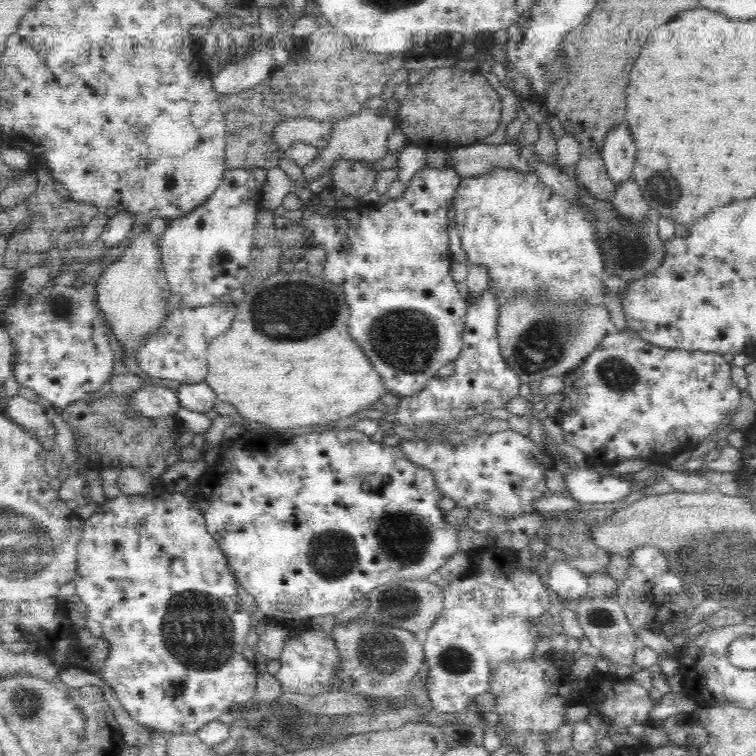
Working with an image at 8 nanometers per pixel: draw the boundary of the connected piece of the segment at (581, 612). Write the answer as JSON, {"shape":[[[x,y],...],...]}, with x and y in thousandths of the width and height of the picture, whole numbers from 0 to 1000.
{"shape":[[[770,788],[761,798],[763,799],[763,804],[759,811],[765,827],[767,827],[767,832],[771,836],[770,841],[778,844],[786,857],[794,860],[798,870],[808,872],[815,878],[837,882],[839,866],[847,852],[841,847],[841,837],[833,829],[833,824],[831,824],[831,819],[828,819],[825,806],[820,802],[820,798],[812,794],[812,791],[804,791],[804,788],[796,788],[792,794]]]}

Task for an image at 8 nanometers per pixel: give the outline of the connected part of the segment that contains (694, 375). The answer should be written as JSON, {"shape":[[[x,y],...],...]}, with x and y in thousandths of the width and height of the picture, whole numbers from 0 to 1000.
{"shape":[[[835,435],[829,438],[808,438],[796,447],[794,455],[788,458],[787,463],[767,484],[750,493],[745,500],[746,513],[742,517],[745,529],[739,541],[728,546],[728,556],[743,567],[747,579],[746,585],[772,598],[775,608],[778,608],[778,614],[782,618],[794,622],[803,616],[813,615],[825,607],[849,607],[854,611],[862,611],[862,603],[881,603],[881,601],[886,601],[892,595],[911,594],[934,578],[947,577],[950,566],[955,563],[955,558],[974,544],[974,540],[979,537],[979,529],[981,529],[980,517],[974,511],[974,507],[968,504],[966,489],[968,489],[968,484],[960,480],[956,471],[947,466],[914,466],[899,460],[873,460],[866,455],[849,450]]]}

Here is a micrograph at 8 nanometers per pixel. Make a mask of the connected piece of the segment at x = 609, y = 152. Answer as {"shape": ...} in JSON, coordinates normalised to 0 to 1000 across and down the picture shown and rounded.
{"shape":[[[815,164],[803,177],[795,204],[807,238],[820,246],[836,235],[841,190],[828,169],[828,164]]]}

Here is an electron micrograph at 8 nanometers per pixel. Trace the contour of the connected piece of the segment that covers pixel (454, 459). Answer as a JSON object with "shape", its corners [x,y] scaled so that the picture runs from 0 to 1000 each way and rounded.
{"shape":[[[677,567],[656,573],[638,573],[614,586],[566,586],[548,579],[528,587],[534,602],[556,618],[563,618],[577,634],[585,656],[598,659],[606,671],[648,676],[661,688],[705,677],[705,663],[722,655],[721,622],[730,620],[728,601],[718,598],[709,606],[693,601],[690,575]]]}

